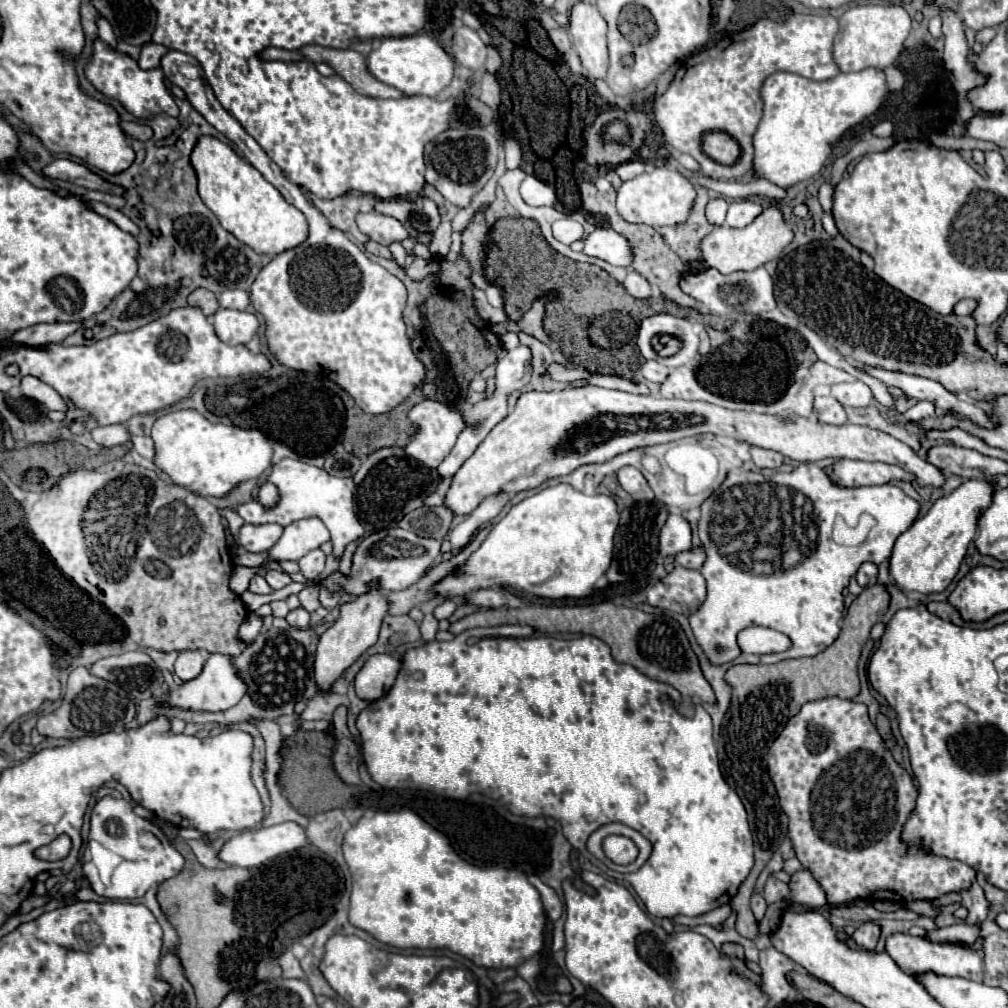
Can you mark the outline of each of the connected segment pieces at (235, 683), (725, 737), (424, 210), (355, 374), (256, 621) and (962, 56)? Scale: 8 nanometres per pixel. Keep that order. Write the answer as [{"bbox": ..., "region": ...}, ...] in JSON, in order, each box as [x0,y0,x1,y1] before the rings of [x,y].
[{"bbox":[164,654,248,712],"region":[[[210,654],[200,676],[196,676],[192,682],[184,682],[180,688],[172,688],[170,694],[166,696],[164,704],[172,704],[178,708],[196,710],[196,712],[202,712],[202,710],[220,712],[220,710],[228,710],[228,708],[236,706],[242,700],[242,696],[246,694],[246,690],[248,690],[248,684],[238,674],[238,668],[234,666],[232,656]]]},{"bbox":[720,584,890,938],"region":[[[870,584],[862,590],[862,594],[852,602],[848,614],[844,618],[844,626],[840,636],[832,646],[812,658],[794,658],[782,660],[778,664],[732,664],[726,672],[726,680],[732,684],[732,702],[730,702],[730,722],[722,726],[722,742],[724,742],[724,758],[720,760],[720,770],[730,788],[740,796],[746,812],[750,830],[754,836],[754,866],[748,878],[742,882],[738,894],[732,898],[732,908],[736,910],[736,932],[744,938],[758,936],[756,918],[750,910],[750,896],[754,892],[754,884],[770,856],[778,850],[782,840],[788,834],[788,818],[778,806],[776,790],[772,780],[768,778],[766,756],[770,744],[780,734],[788,718],[792,718],[804,702],[820,700],[828,696],[838,698],[854,698],[860,692],[858,680],[858,658],[860,650],[870,636],[870,628],[880,622],[884,612],[888,610],[890,594],[882,584]]]},{"bbox":[374,196,440,244],"region":[[[418,196],[416,200],[410,200],[410,198],[376,200],[374,210],[402,222],[402,226],[422,244],[430,244],[432,234],[434,234],[436,226],[440,224],[438,208],[426,196]]]},{"bbox":[160,50,424,414],"region":[[[168,50],[160,62],[160,68],[164,70],[164,76],[180,86],[186,94],[186,100],[228,140],[232,140],[244,154],[244,158],[262,172],[262,176],[286,198],[288,204],[296,206],[308,220],[310,236],[308,240],[294,248],[278,254],[270,264],[266,264],[260,274],[256,276],[252,288],[250,288],[250,302],[254,310],[266,320],[266,338],[268,346],[274,352],[276,360],[288,368],[302,370],[302,372],[314,372],[322,374],[324,370],[330,370],[330,376],[356,400],[356,404],[366,414],[384,414],[396,408],[400,402],[404,402],[414,388],[418,388],[424,382],[424,364],[416,358],[410,346],[410,338],[406,336],[406,324],[402,320],[402,310],[406,306],[406,288],[404,284],[392,276],[388,270],[384,270],[380,264],[372,262],[354,242],[348,240],[344,232],[334,232],[326,216],[302,194],[302,190],[292,184],[284,172],[264,154],[264,150],[258,146],[258,142],[232,118],[220,102],[216,102],[216,96],[212,94],[212,88],[202,78],[188,80],[178,72],[180,64],[198,64],[192,56],[182,54],[178,50]]]},{"bbox":[238,614,262,646],"region":[[[250,614],[250,616],[244,620],[244,624],[240,626],[240,630],[238,630],[238,640],[240,640],[242,644],[250,646],[250,644],[256,640],[256,636],[260,634],[260,628],[262,628],[262,618]]]},{"bbox":[942,10,986,128],"region":[[[950,10],[942,12],[942,36],[944,36],[942,60],[950,76],[952,88],[958,94],[958,120],[956,122],[962,128],[966,128],[970,118],[974,116],[974,108],[970,100],[966,98],[966,94],[978,86],[984,86],[986,76],[978,72],[972,62],[968,62],[970,46],[964,34],[964,22],[958,14]]]}]

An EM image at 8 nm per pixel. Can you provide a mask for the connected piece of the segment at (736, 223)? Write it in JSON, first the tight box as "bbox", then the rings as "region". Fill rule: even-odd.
{"bbox":[726,200,758,228],"region":[[[744,200],[744,202],[736,202],[730,204],[728,208],[728,216],[726,216],[726,224],[732,228],[744,228],[750,222],[754,222],[754,218],[758,216],[758,204]]]}

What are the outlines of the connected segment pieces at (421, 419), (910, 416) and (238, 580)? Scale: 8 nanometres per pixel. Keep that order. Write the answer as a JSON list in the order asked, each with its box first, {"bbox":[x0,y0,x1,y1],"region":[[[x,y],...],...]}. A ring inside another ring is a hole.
[{"bbox":[404,400,466,468],"region":[[[424,400],[424,402],[416,404],[408,412],[408,420],[416,430],[410,436],[410,442],[404,446],[404,452],[408,456],[416,458],[418,462],[422,462],[428,468],[436,468],[450,454],[458,434],[466,428],[466,422],[462,418],[460,410],[450,410],[448,406],[444,406],[440,402],[434,402],[434,400]]]},{"bbox":[904,400,936,422],"region":[[[922,400],[922,402],[918,402],[916,406],[912,406],[912,408],[904,414],[904,418],[910,420],[910,422],[918,422],[920,418],[926,418],[926,416],[932,416],[932,414],[936,414],[936,412],[934,412],[934,404],[928,402],[928,400]]]},{"bbox":[230,568,258,596],"region":[[[236,568],[234,572],[232,572],[232,578],[230,578],[230,588],[240,596],[242,592],[246,592],[248,590],[248,582],[250,582],[250,578],[256,574],[256,570],[258,568]]]}]

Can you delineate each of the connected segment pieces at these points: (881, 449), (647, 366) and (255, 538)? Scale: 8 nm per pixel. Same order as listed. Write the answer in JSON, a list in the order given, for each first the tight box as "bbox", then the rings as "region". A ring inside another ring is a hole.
[{"bbox":[442,386,946,516],"region":[[[584,386],[560,392],[522,394],[516,408],[492,428],[476,452],[454,474],[442,504],[454,516],[466,516],[486,496],[532,490],[550,478],[574,472],[578,466],[606,462],[632,448],[664,444],[704,432],[776,450],[796,462],[816,462],[824,458],[886,462],[914,474],[920,486],[940,488],[946,482],[944,474],[934,464],[918,456],[910,446],[868,426],[830,426],[802,416],[768,416],[728,410],[710,402],[666,400]]]},{"bbox":[640,360,668,384],"region":[[[646,360],[642,366],[640,366],[640,374],[650,380],[650,382],[656,382],[656,384],[662,384],[668,376],[668,368],[666,366],[660,366],[658,362],[652,362],[652,360]]]},{"bbox":[240,524,282,552],"region":[[[244,524],[240,528],[240,546],[248,552],[266,552],[278,542],[280,536],[282,536],[282,526],[276,526],[276,524],[264,524],[264,526]]]}]

